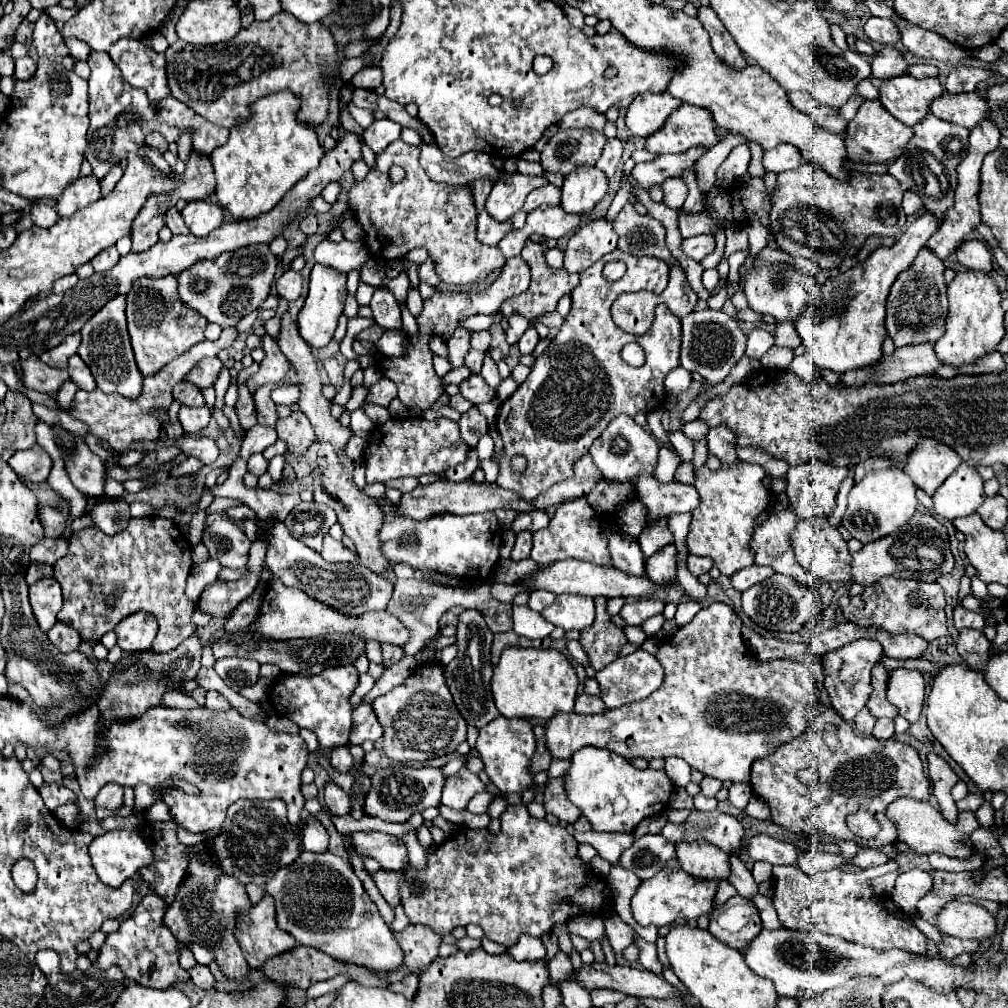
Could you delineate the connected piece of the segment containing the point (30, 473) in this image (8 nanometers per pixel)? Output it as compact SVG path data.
M33 445L31 449L15 453L7 463L11 465L11 469L21 479L27 479L27 481L33 481L33 483L45 481L49 477L51 467L53 467L49 453L41 445Z

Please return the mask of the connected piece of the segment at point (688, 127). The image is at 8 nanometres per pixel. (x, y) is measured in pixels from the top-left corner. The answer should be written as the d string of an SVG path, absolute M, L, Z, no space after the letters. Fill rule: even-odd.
M683 103L665 123L665 127L645 141L645 149L655 155L663 153L687 153L695 145L711 149L717 143L713 133L715 121L703 107Z

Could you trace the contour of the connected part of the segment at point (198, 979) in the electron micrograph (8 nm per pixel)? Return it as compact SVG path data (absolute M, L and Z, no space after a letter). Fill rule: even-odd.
M195 965L193 969L189 969L189 975L191 975L191 981L193 981L199 989L213 989L213 987L215 987L215 977L211 975L209 967Z

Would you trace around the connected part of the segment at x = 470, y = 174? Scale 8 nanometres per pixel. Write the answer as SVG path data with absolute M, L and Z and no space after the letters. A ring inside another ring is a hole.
M421 143L419 145L419 163L425 169L427 177L435 183L447 183L453 187L471 185L477 179L489 179L491 183L499 181L501 171L493 167L487 153L465 153L457 159L445 157L435 143Z

